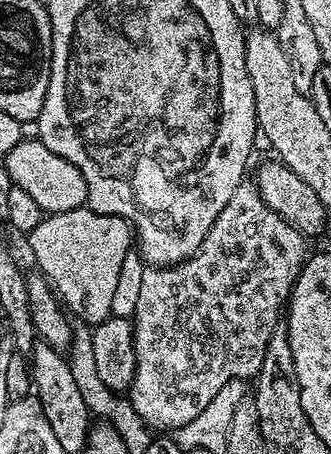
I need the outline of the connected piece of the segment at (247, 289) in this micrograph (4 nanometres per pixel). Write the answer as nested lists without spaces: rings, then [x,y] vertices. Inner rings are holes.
[[[245,180],[239,188],[235,188],[235,196],[227,200],[227,208],[219,212],[215,224],[207,232],[201,247],[195,251],[190,258],[184,258],[182,262],[177,262],[173,266],[151,266],[146,265],[145,271],[141,274],[141,279],[137,282],[137,303],[133,306],[131,321],[133,323],[133,351],[135,352],[135,372],[133,382],[127,391],[127,401],[132,404],[133,410],[141,417],[142,423],[146,427],[152,428],[157,432],[176,432],[182,430],[211,400],[215,400],[215,395],[219,393],[219,388],[227,384],[227,380],[243,378],[246,380],[256,379],[259,368],[263,364],[263,352],[267,352],[267,340],[275,332],[275,328],[282,321],[283,311],[286,309],[289,296],[293,293],[293,286],[297,283],[297,278],[301,274],[301,268],[305,264],[307,257],[307,239],[305,235],[299,233],[283,216],[279,216],[259,196],[256,185],[252,181]]]

